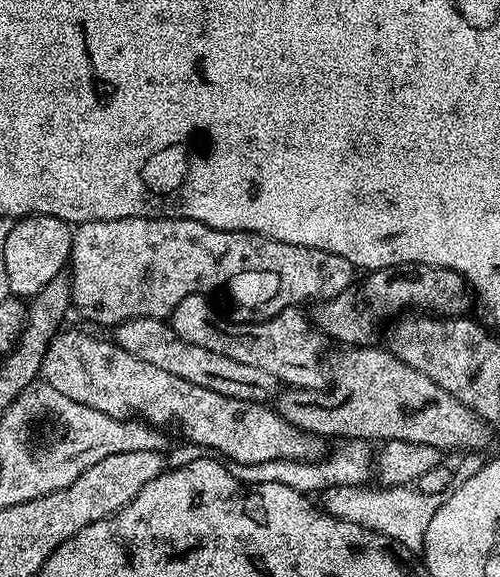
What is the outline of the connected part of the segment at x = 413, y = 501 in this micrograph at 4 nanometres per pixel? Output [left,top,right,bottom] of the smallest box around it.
[320,485,444,551]

